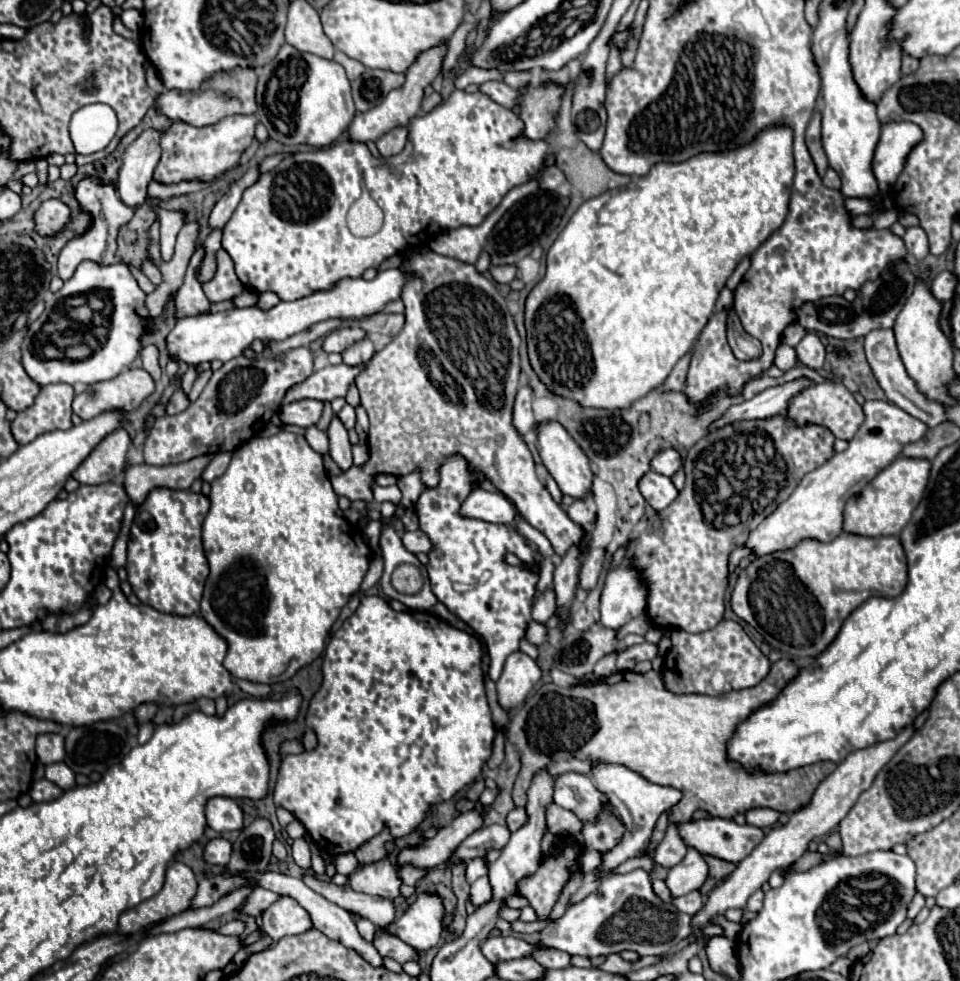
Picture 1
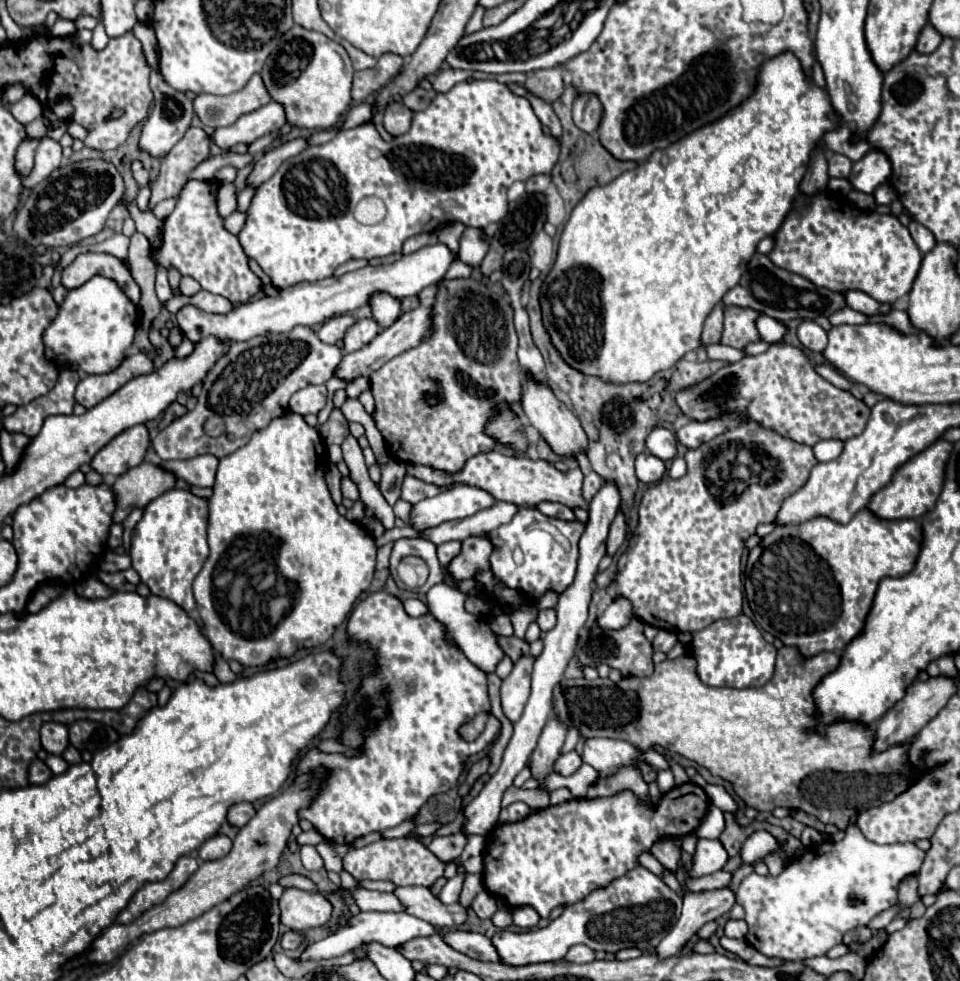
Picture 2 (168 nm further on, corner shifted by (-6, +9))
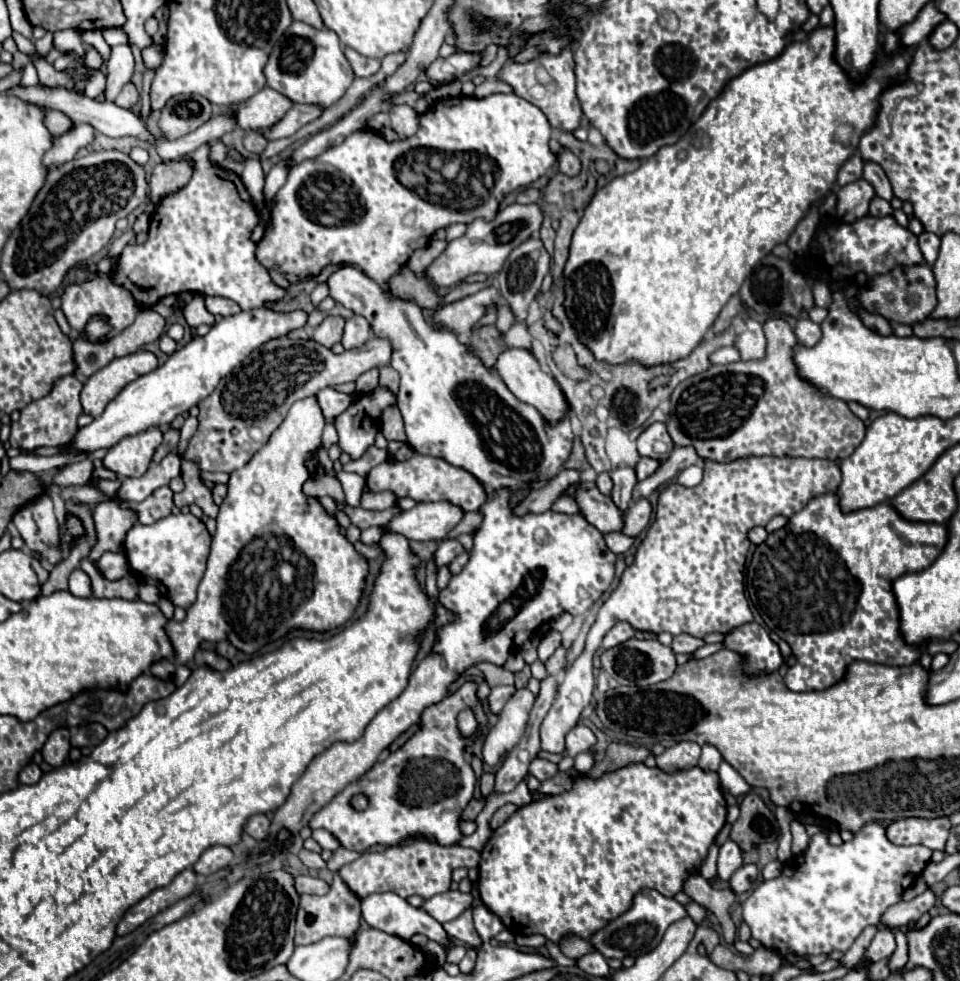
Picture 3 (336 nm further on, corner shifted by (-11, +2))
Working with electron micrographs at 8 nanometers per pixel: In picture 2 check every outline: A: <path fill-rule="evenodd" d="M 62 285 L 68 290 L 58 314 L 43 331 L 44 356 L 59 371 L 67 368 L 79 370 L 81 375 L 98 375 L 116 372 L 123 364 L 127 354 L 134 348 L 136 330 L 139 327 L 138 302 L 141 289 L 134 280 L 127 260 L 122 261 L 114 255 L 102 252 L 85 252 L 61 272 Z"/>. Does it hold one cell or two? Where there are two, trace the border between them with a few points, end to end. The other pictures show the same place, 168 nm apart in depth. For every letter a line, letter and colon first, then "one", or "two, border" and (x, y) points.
A: two, border (67, 289), (78, 286), (94, 274), (103, 274), (110, 277), (136, 304)

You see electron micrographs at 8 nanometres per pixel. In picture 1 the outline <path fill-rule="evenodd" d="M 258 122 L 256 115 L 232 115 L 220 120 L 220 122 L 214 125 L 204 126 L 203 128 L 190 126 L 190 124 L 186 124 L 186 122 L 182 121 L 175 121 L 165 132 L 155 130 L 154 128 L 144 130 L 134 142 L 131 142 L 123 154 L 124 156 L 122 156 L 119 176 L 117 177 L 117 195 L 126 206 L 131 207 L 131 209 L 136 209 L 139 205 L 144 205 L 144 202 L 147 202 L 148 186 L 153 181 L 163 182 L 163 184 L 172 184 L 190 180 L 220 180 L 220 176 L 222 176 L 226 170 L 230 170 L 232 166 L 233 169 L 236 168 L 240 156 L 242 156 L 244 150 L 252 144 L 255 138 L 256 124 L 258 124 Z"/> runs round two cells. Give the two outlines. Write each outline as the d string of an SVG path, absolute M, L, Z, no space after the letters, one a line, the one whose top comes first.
M232 115L203 128L175 121L161 136L162 154L155 167L153 181L172 184L190 180L220 180L226 170L232 166L236 168L240 156L252 144L258 122L256 115Z
M154 128L144 130L122 156L117 195L131 209L144 205L148 200L148 186L153 182L155 167L162 154L162 134L163 131Z

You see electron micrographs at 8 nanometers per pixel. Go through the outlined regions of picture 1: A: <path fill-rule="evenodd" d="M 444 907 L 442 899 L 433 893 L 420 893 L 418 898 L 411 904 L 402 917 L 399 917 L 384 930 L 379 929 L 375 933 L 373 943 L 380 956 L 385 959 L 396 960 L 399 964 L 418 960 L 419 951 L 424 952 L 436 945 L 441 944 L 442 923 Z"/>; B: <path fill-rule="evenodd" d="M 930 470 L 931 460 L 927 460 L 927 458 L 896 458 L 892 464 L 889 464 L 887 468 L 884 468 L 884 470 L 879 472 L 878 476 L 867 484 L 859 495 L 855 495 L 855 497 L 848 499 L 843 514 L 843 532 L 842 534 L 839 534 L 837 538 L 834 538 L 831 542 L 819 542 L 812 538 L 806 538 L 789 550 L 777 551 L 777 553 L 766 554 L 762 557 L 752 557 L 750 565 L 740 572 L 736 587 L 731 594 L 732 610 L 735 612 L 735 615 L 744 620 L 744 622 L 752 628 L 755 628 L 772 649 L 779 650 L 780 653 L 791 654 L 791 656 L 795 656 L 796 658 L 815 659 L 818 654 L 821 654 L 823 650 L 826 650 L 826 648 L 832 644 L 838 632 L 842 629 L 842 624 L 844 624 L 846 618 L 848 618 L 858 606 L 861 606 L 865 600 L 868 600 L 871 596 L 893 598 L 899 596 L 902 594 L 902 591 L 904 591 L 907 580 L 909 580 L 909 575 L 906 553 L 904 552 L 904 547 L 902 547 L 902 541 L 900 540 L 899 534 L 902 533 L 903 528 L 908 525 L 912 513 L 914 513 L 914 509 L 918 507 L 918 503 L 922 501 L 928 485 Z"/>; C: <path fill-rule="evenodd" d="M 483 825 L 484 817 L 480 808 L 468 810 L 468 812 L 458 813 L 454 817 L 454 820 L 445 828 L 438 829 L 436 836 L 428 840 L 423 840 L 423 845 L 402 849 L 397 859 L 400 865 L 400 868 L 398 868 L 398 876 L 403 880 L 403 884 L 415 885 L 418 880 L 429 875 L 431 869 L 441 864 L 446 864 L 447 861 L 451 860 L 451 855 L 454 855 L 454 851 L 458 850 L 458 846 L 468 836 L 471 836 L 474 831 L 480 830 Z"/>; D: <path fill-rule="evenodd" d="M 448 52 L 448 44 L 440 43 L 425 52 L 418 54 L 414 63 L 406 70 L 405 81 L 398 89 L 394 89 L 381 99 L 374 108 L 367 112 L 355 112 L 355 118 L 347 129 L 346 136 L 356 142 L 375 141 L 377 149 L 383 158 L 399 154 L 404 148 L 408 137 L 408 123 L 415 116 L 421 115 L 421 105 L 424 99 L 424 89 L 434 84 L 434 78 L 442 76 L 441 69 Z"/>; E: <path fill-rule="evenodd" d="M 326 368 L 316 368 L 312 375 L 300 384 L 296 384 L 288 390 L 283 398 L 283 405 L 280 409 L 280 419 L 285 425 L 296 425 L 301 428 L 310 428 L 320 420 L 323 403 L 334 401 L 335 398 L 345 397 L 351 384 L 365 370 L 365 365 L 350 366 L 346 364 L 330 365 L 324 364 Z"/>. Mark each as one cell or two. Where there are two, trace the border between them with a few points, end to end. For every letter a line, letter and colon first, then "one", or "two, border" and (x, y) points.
A: two, border (383, 931), (399, 937), (419, 950)
B: two, border (843, 531), (859, 535), (896, 535), (898, 537)
C: two, border (400, 865), (412, 863), (416, 866), (430, 869)
D: two, border (406, 127), (401, 124), (394, 125), (375, 141)
E: two, border (322, 403), (315, 398), (305, 397), (283, 405)

